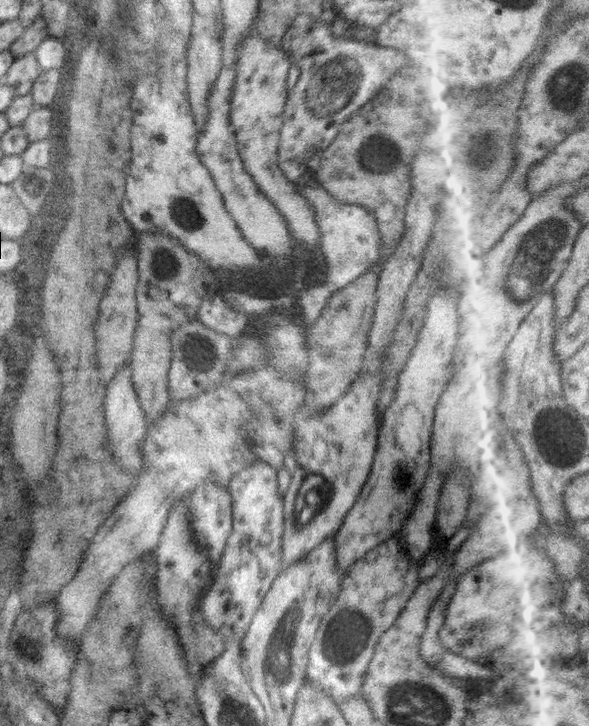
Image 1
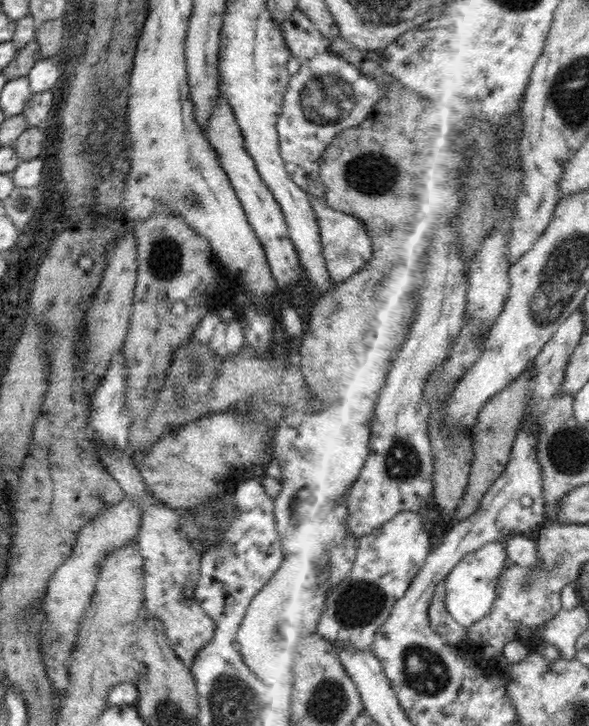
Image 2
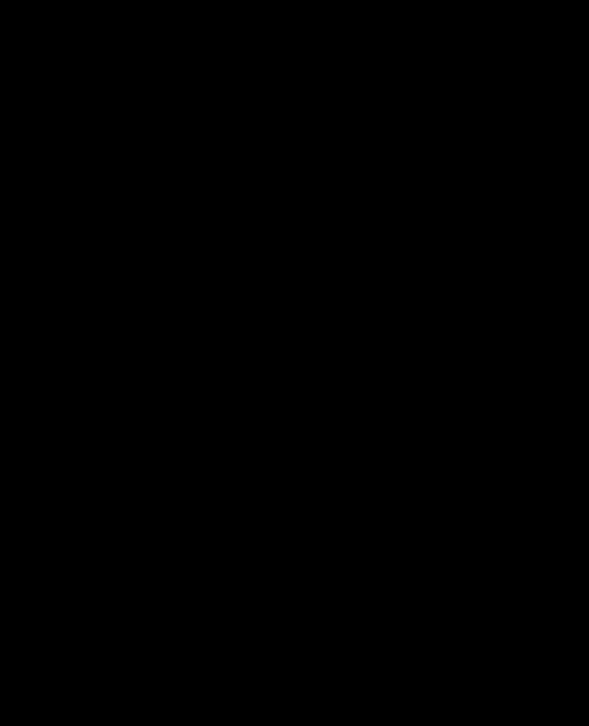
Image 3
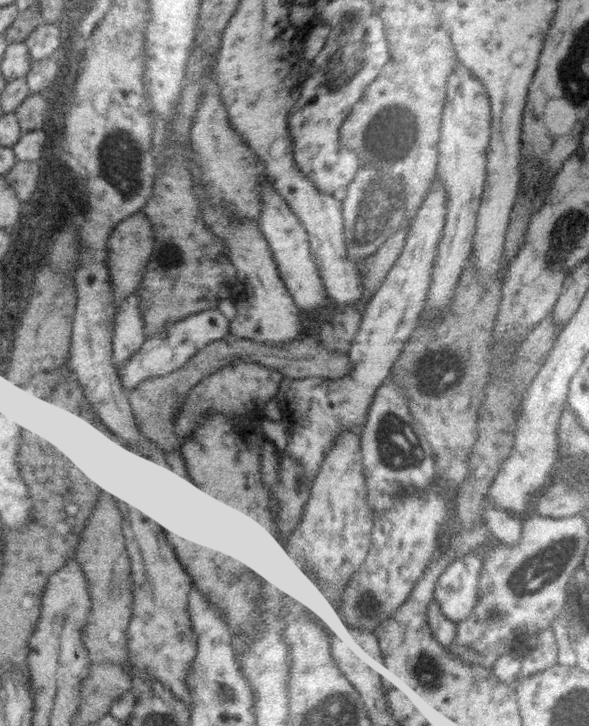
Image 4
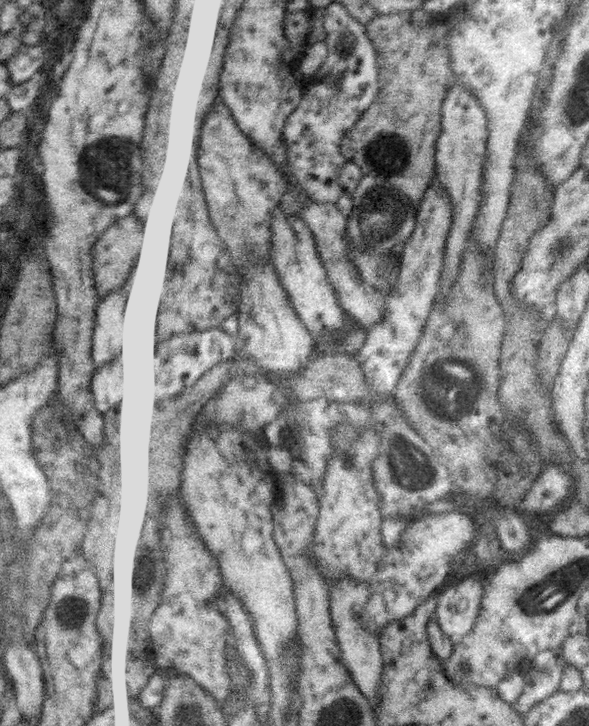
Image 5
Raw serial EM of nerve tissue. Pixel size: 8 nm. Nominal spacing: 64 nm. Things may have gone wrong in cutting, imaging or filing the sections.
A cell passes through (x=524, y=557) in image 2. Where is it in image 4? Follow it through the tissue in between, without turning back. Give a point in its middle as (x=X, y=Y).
(x=509, y=529)

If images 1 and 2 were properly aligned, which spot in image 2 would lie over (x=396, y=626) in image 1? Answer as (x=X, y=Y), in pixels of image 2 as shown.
(x=410, y=594)

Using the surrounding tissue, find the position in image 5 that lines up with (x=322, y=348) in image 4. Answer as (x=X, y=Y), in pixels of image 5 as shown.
(x=329, y=362)

